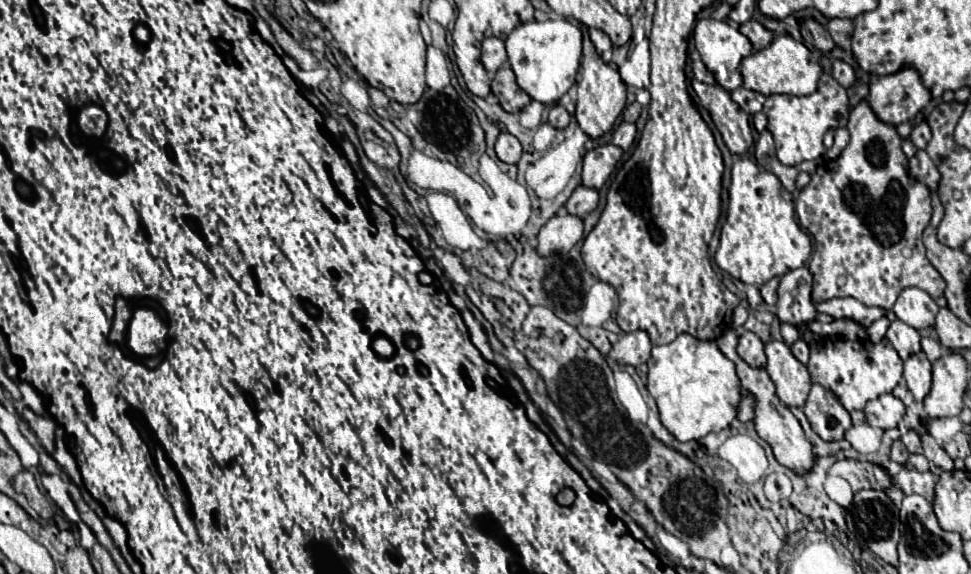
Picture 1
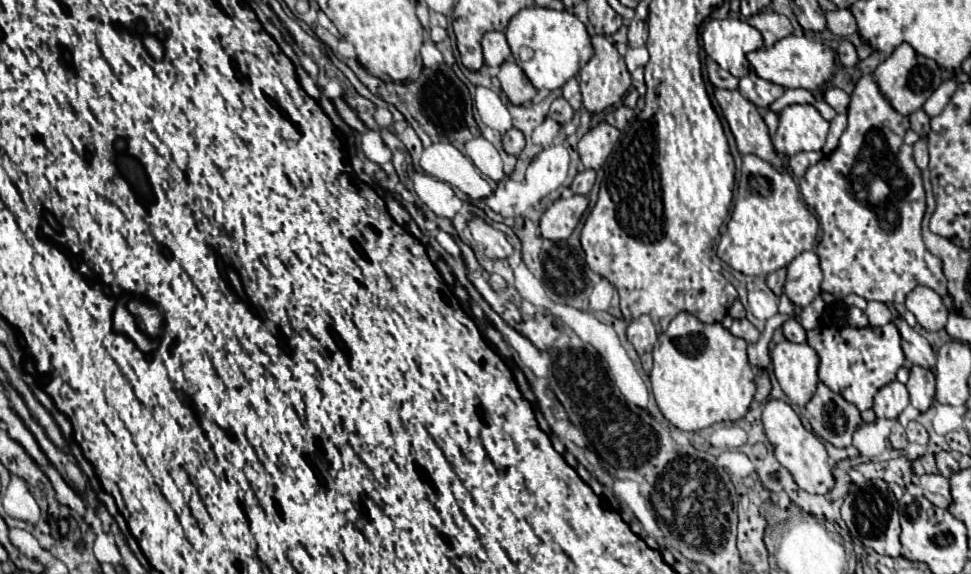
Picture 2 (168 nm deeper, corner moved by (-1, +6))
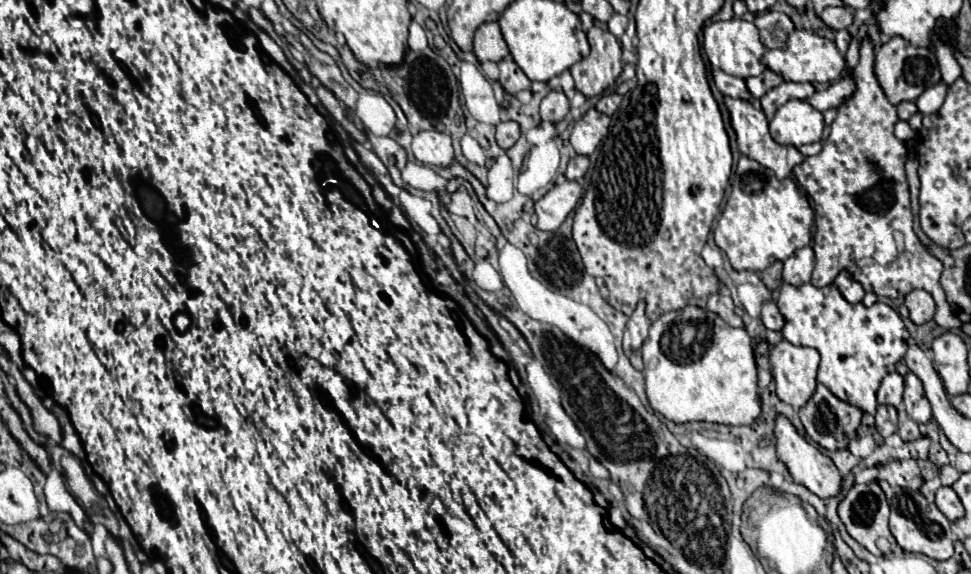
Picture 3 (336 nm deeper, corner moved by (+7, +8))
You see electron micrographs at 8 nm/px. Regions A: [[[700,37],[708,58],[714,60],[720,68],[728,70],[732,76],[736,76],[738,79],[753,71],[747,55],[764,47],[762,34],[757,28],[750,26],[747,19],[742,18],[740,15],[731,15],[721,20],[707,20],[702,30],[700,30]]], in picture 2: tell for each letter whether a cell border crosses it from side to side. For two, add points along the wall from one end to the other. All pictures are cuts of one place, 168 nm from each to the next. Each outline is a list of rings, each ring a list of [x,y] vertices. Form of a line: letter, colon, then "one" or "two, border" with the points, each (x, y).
A: one

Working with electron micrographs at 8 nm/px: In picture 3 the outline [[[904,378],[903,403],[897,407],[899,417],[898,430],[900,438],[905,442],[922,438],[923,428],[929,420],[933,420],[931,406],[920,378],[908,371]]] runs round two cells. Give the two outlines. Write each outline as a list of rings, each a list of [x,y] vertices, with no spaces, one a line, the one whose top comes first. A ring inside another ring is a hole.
[[[908,371],[904,378],[903,407],[908,416],[919,426],[924,427],[929,420],[933,420],[931,406],[926,395],[924,395],[924,386],[920,378]]]
[[[902,404],[897,407],[897,414],[899,417],[897,434],[903,441],[910,442],[922,438],[924,434],[922,426],[919,426],[908,416]]]

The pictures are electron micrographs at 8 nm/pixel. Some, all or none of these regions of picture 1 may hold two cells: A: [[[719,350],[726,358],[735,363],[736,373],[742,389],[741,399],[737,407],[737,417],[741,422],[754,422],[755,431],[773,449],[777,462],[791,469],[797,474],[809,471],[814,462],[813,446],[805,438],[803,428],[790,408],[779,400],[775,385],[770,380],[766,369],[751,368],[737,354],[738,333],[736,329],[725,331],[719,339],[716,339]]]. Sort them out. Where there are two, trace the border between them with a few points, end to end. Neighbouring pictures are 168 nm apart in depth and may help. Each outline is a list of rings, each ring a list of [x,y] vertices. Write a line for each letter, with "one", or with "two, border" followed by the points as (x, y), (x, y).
A: two, border (742, 390), (747, 390), (754, 401), (752, 421)

